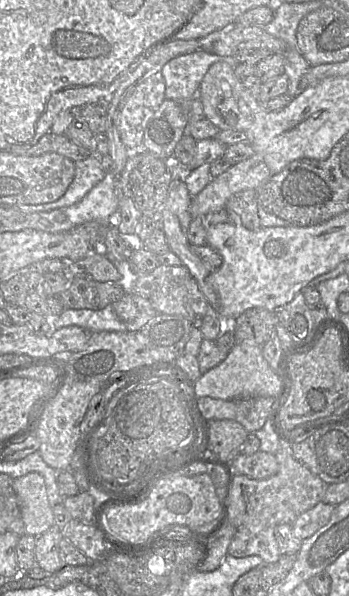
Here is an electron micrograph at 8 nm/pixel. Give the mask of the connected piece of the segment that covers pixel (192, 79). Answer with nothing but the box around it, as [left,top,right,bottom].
[161,48,238,109]

